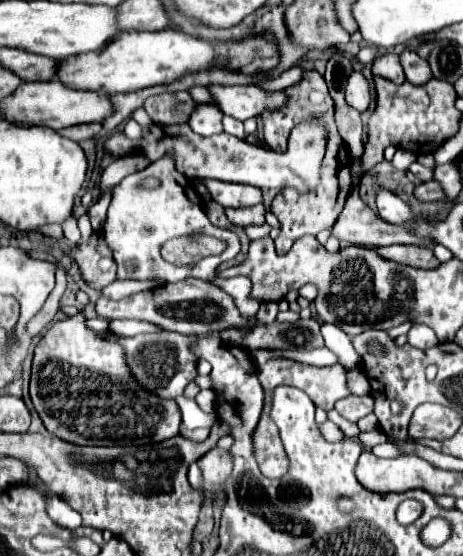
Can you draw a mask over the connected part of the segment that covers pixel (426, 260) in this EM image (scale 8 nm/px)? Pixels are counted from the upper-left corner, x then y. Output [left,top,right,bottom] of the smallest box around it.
[377,244,439,270]

